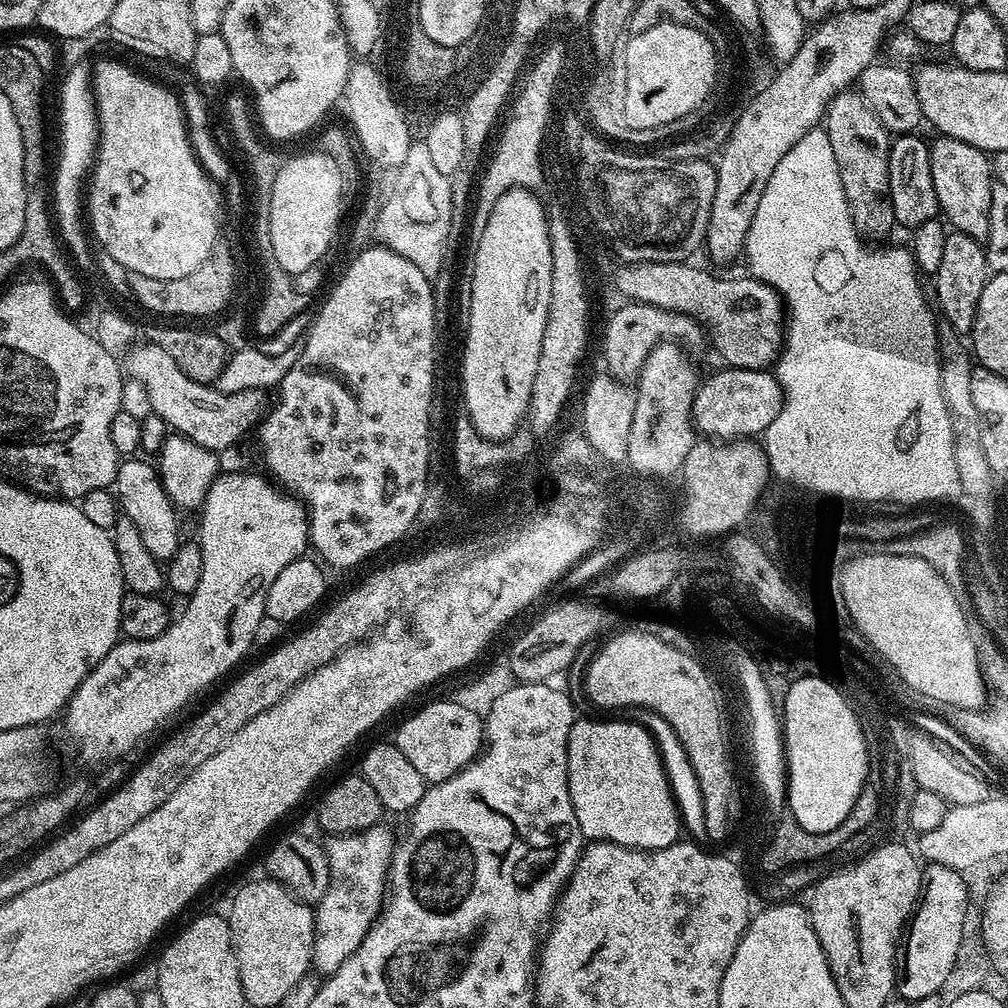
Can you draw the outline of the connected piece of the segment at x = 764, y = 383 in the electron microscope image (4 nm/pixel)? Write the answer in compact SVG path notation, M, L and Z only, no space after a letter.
M721 367L721 372L716 372L712 377L705 379L696 389L696 397L692 403L692 423L697 433L717 441L738 440L741 438L759 437L778 418L778 414L784 408L784 387L776 380L771 371L755 368Z

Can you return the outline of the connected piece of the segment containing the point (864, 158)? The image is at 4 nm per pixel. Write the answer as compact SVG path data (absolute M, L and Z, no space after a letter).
M849 90L840 92L828 103L826 131L830 146L834 146L834 158L838 162L838 174L842 178L842 190L848 199L854 226L860 231L861 237L869 241L887 241L884 239L891 234L892 228L897 227L890 198L892 140L888 129L882 126L878 114L863 93Z

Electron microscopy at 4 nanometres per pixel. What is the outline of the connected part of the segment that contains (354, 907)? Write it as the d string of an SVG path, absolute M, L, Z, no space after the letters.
M383 823L372 828L351 832L348 835L333 835L327 841L330 882L326 894L315 905L316 941L312 947L312 968L320 974L331 974L362 946L362 938L380 917L380 909L386 903L388 871L392 865L394 836Z

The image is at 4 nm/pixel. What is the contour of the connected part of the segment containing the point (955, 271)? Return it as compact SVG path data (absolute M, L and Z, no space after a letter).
M955 230L949 231L948 237L946 238L946 246L944 248L944 253L942 257L942 262L938 265L938 270L934 273L934 280L936 280L936 300L935 303L938 305L940 303L939 311L942 313L944 311L944 316L946 319L947 327L953 328L953 330L958 334L968 334L971 333L972 327L974 326L974 322L976 321L976 311L978 310L978 298L982 298L982 290L986 286L986 282L988 281L988 277L990 275L990 269L988 266L988 254L985 248L985 245L981 243L981 241L975 240L974 238L970 238L970 234L964 234L962 232L957 232Z

